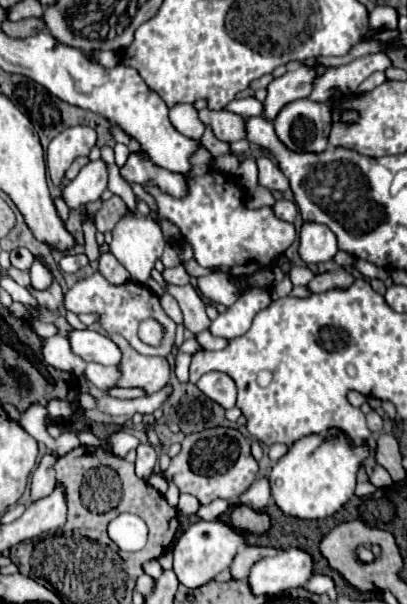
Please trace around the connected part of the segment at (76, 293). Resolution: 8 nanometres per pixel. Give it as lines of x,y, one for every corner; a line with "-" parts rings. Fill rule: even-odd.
95,272
93,276
85,278
85,280
79,280
73,288
67,290
65,294
65,308
75,312
75,314
99,314
99,318
105,322
109,322
115,314
115,332
121,334
139,354
145,354
145,356
167,356
171,354
173,350
173,340
175,340
175,328
177,324
163,312
161,304
159,304
159,296
155,296
145,284
137,284
133,280
127,280
127,284
121,284
121,286
115,286
115,284
107,284
107,280
-
147,318
155,318
159,320
163,326
165,326
165,336
163,336
163,342
161,346
153,348
153,346
147,346
139,340
137,336
137,328
143,320

